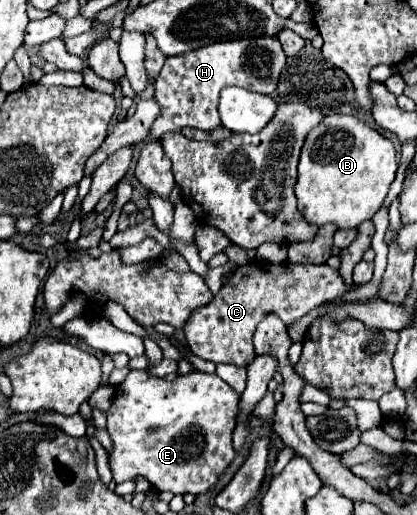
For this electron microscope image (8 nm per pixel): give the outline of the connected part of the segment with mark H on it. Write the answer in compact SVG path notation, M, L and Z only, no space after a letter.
M277 37L235 39L195 49L187 55L167 57L157 81L155 99L161 105L161 115L151 127L153 139L159 139L167 131L181 131L181 127L215 129L219 127L217 101L219 91L227 85L239 85L263 95L271 95L277 89L281 69L285 67L285 53Z

